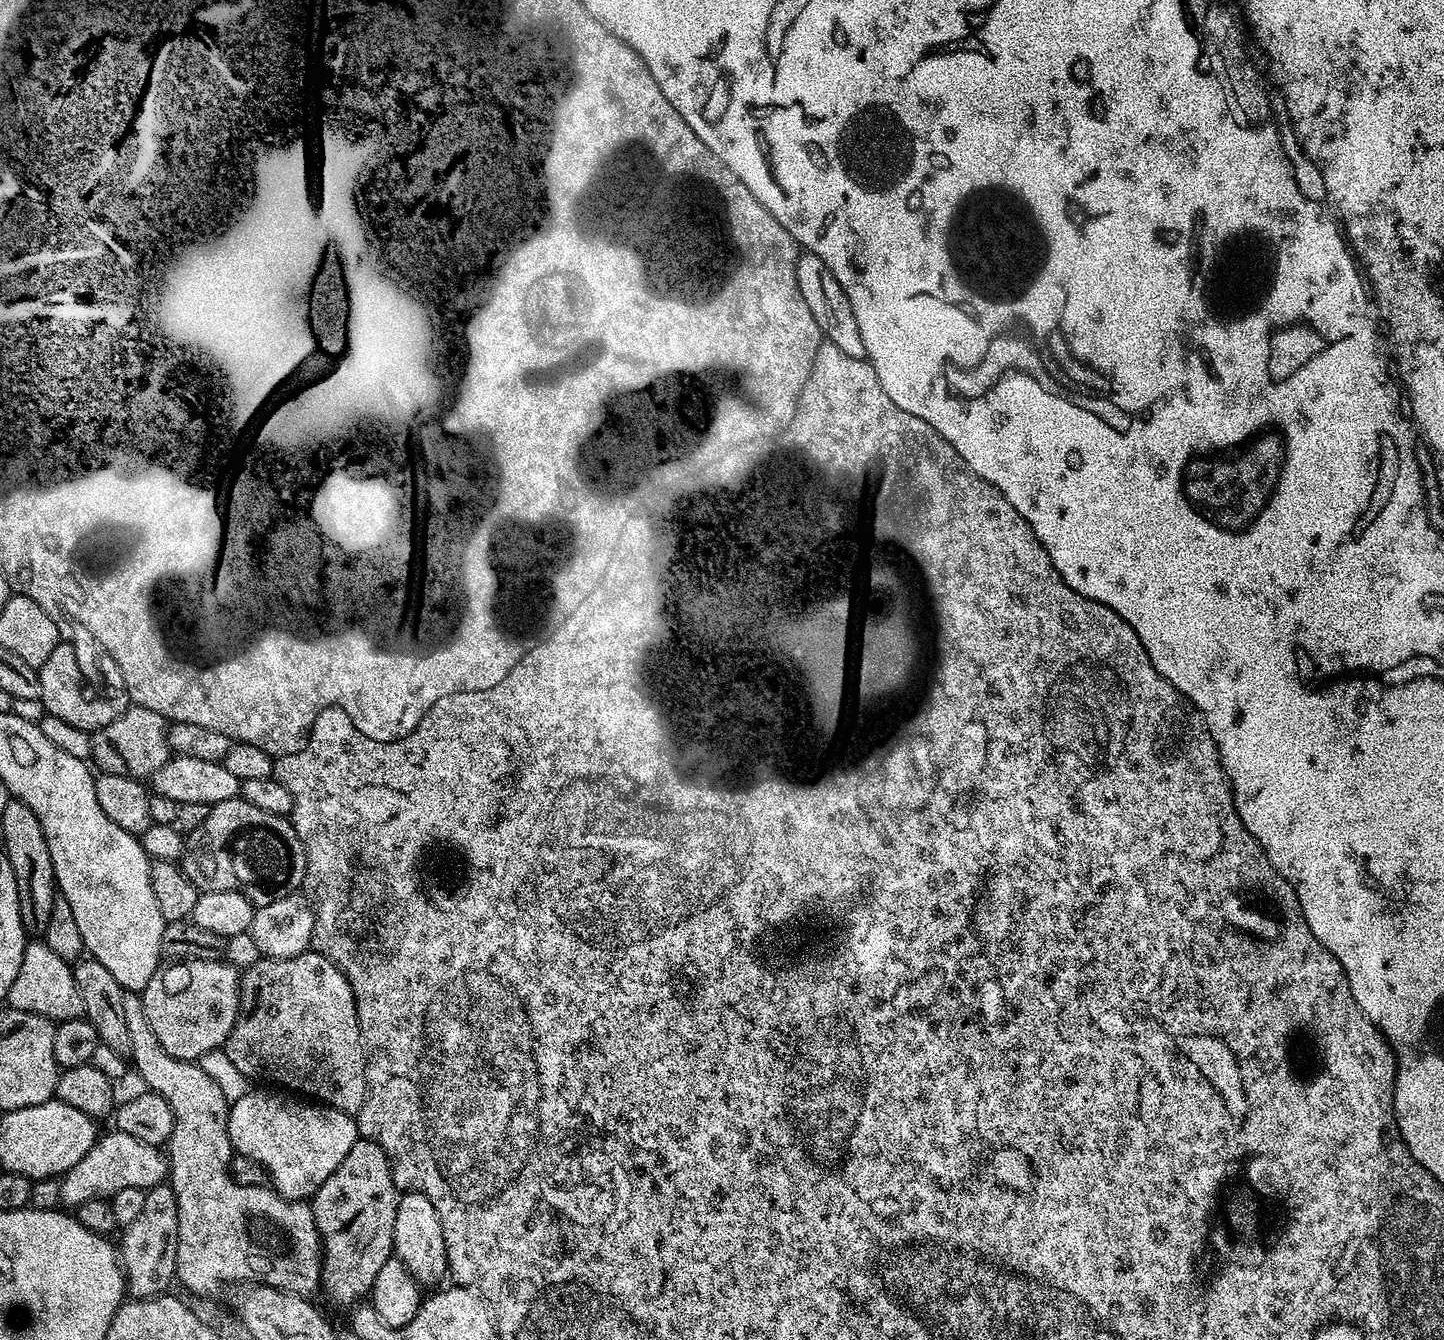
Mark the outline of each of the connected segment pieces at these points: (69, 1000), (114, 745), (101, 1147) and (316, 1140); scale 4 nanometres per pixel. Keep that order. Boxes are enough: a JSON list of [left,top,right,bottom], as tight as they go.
[[7,942,84,1022],[91,707,170,781],[60,1130,168,1210],[228,1090,358,1201]]

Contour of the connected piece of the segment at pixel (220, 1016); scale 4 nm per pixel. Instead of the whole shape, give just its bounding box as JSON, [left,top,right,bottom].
[142,959,241,1062]

